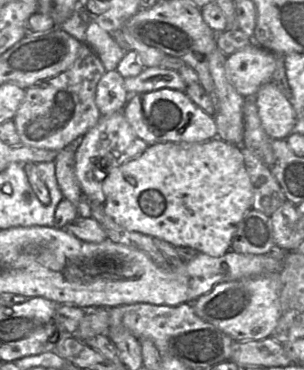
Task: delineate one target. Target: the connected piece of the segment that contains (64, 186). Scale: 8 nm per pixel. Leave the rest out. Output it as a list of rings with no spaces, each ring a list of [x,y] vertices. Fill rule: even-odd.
[[[80,140],[68,144],[54,160],[55,174],[63,197],[76,206],[84,198],[75,175],[75,153],[79,145]]]

